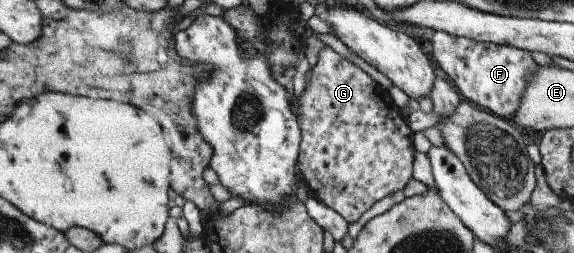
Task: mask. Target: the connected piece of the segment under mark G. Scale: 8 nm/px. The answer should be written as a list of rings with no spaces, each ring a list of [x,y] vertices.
[[[330,46],[320,51],[310,75],[310,82],[302,94],[291,96],[292,110],[298,117],[302,137],[298,169],[310,189],[310,195],[339,213],[348,223],[353,223],[380,199],[402,191],[412,179],[414,133],[408,125],[407,116],[393,103],[390,93]]]

